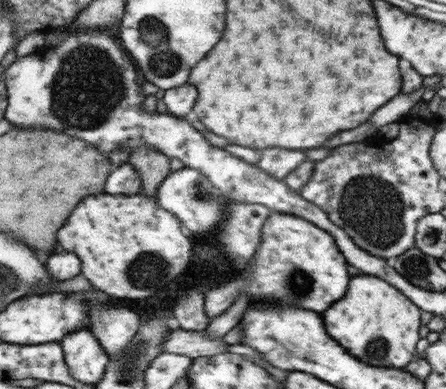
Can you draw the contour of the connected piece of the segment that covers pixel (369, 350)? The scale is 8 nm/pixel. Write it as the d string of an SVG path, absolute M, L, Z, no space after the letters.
M358 275L352 279L352 291L348 291L336 307L328 307L328 311L322 313L324 323L328 323L332 339L342 347L348 347L356 359L364 359L364 363L372 363L372 367L400 369L414 359L420 325L421 309L406 297L382 279Z

